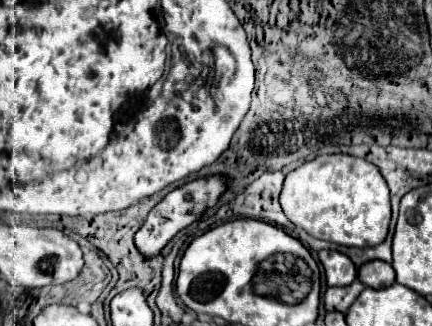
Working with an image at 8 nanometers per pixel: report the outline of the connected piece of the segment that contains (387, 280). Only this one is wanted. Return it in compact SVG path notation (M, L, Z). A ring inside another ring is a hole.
M368 261L364 263L360 269L358 269L358 279L366 285L366 287L372 287L372 289L384 289L384 287L390 287L396 279L396 273L392 269L390 263L386 261Z

